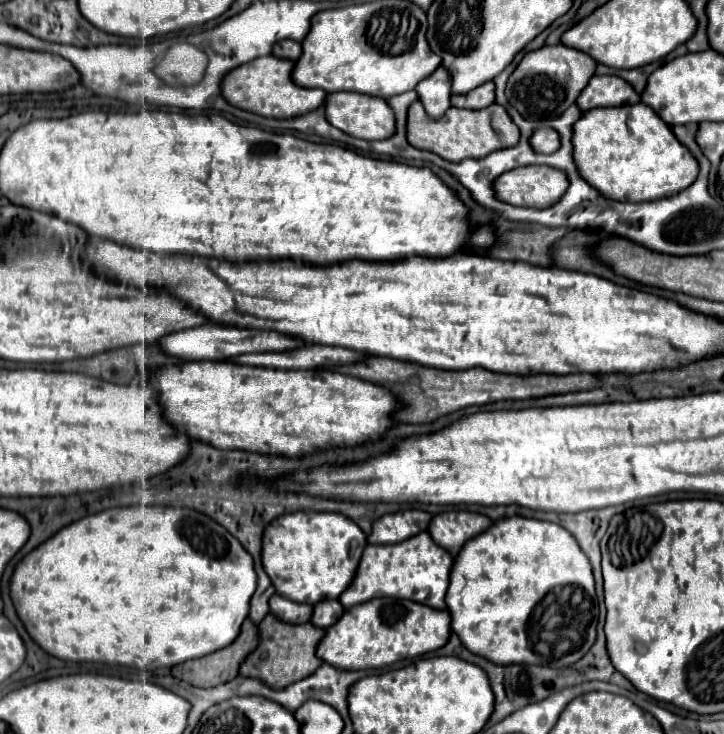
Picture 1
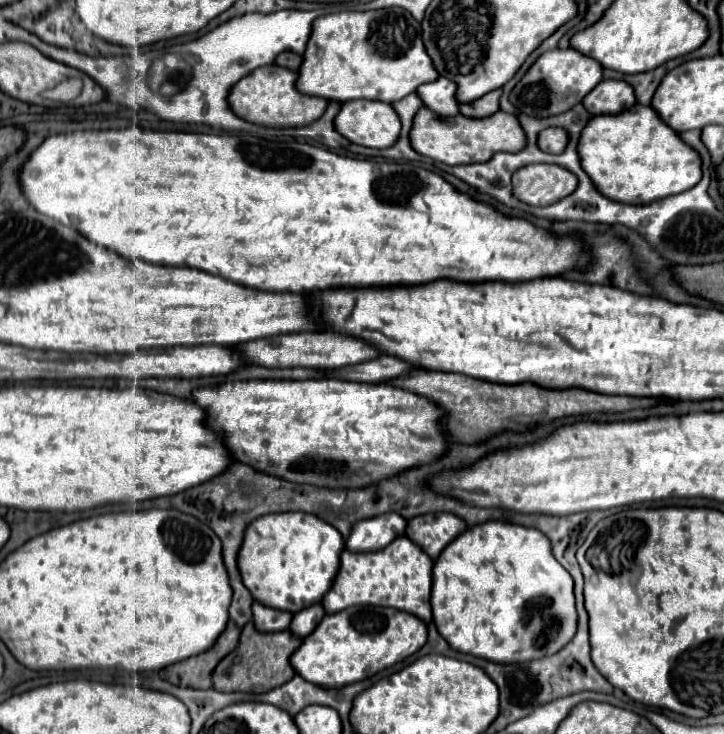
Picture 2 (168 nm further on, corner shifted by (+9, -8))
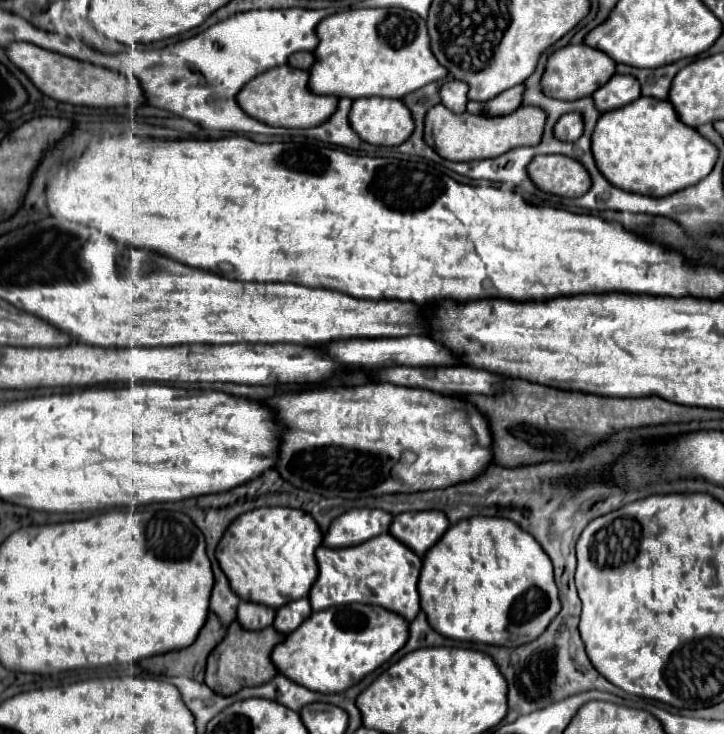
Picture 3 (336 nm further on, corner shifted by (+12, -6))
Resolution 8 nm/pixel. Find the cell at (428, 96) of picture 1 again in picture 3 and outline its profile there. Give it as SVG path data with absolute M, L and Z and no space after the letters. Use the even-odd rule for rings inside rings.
M446 81L440 85L440 101L444 107L448 107L454 113L464 113L466 111L466 103L468 103L468 85L464 85L462 81Z

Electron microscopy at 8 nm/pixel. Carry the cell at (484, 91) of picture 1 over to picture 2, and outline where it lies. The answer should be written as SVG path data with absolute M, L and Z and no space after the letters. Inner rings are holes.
M503 89L499 91L493 91L493 93L487 93L485 97L477 99L475 103L469 103L469 105L461 105L461 113L465 117L487 117L487 115L493 115L499 111L499 99L503 95Z

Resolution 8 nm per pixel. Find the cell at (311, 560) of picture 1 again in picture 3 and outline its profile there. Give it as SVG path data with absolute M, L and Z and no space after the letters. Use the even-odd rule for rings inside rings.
M260 507L238 517L216 549L222 571L226 573L234 593L244 601L282 607L300 597L308 597L316 577L316 549L324 535L318 523L302 509L290 507Z

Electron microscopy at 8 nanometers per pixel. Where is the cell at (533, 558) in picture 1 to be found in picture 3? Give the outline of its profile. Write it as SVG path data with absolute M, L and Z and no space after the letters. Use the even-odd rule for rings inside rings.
M464 519L448 529L444 537L424 555L420 573L420 605L428 623L444 637L498 647L518 647L538 639L560 613L554 567L536 539L520 525L506 519Z

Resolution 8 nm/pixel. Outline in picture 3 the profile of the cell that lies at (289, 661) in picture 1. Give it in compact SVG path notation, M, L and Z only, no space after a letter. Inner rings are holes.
M234 621L228 627L226 639L208 657L206 685L220 695L234 695L244 687L258 687L258 685L272 681L278 675L278 669L272 663L270 653L284 639L286 637L282 633L278 633L274 627L262 629L262 631L246 631L240 627L238 621Z

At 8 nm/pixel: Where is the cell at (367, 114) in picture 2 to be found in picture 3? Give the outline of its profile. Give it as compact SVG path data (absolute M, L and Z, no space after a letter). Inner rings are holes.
M382 97L354 100L348 119L362 141L384 147L404 143L414 129L408 107L402 101L384 101Z

